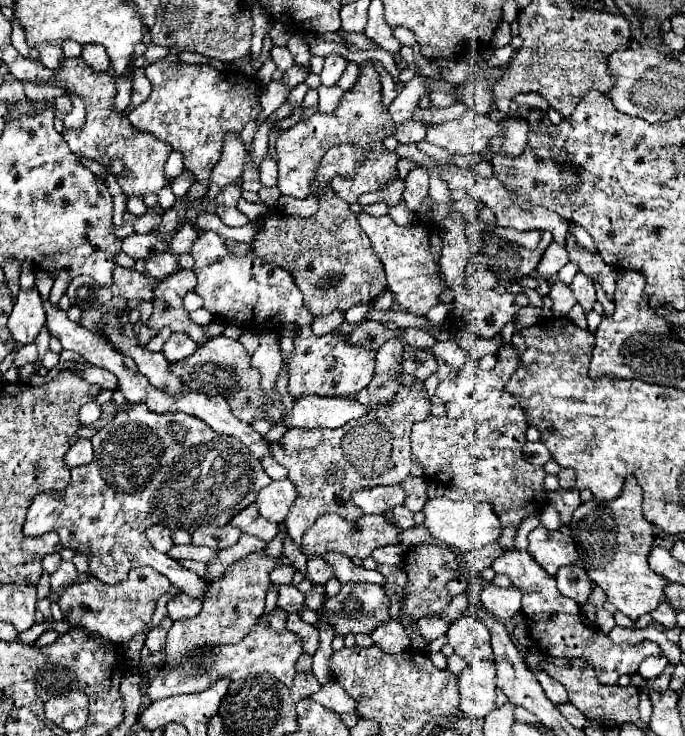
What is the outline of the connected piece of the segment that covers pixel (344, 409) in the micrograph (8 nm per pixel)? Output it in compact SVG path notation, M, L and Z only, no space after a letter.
M302 396L292 402L292 410L284 416L284 424L288 428L340 428L344 422L360 418L370 408L360 402L352 402L350 398L320 398L320 396Z

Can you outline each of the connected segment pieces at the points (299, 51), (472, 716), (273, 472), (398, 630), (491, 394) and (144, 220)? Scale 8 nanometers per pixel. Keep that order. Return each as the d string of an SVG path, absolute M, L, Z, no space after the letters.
M296 34L290 38L287 44L287 48L293 55L294 61L300 66L309 66L311 54L309 53L309 48L300 34Z
M482 662L466 666L458 676L460 714L464 720L480 720L494 710L496 702L496 664Z
M272 454L262 456L260 462L262 462L262 468L270 474L272 480L284 480L284 478L288 478L288 470L284 470L284 466L280 466L280 464L272 458Z
M398 620L384 622L384 626L380 626L380 630L372 632L372 640L380 650L384 650L388 654L400 654L410 646L408 634Z
M453 339L446 342L436 341L432 353L440 365L437 370L440 383L436 389L436 396L445 404L447 412L444 405L433 405L430 416L412 426L412 460L424 466L428 480L444 484L443 495L436 498L448 498L455 502L486 502L496 510L496 516L500 518L502 526L512 524L518 528L526 516L538 514L546 506L546 490L542 488L546 472L542 466L526 462L526 456L522 454L522 446L526 444L524 432L528 428L524 412L520 410L518 402L508 392L504 392L504 384L510 380L510 374L514 374L514 370L518 368L520 356L514 352L512 346L508 346L500 350L496 368L487 371L477 367L479 361L465 363L465 351Z
M148 210L144 216L134 220L134 232L152 232L158 222L160 222L160 214L156 214L154 210Z

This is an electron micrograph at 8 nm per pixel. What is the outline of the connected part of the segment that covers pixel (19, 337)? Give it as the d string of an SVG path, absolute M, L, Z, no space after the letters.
M36 288L20 290L14 302L14 310L8 318L8 330L12 338L22 346L32 344L40 330L44 328L44 322L46 318L38 290Z

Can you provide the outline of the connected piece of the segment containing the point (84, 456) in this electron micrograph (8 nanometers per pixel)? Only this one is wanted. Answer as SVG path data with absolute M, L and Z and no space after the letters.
M80 438L74 446L70 446L70 450L64 456L64 462L66 462L68 468L92 462L92 444L90 444L90 438Z

